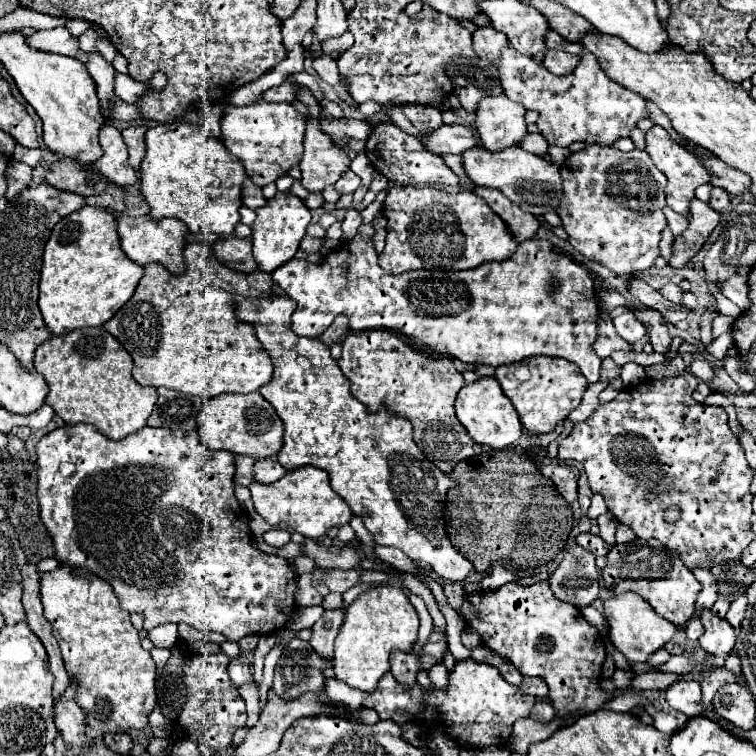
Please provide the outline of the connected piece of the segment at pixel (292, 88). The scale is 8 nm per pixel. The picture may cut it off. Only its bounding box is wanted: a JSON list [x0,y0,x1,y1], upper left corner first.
[264,83,300,103]

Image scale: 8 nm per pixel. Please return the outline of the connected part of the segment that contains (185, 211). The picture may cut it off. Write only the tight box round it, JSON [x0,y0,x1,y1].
[140,121,248,237]

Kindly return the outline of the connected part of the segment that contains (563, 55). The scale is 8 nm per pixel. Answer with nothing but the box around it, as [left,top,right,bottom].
[544,51,580,75]

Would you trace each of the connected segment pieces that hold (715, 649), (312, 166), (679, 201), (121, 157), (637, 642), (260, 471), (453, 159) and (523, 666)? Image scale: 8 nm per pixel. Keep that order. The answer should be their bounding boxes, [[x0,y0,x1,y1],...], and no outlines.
[[698,611,736,667],[300,91,350,193],[644,125,710,215],[96,125,138,187],[604,591,678,663],[254,459,286,483],[440,155,472,189],[458,581,612,717]]

